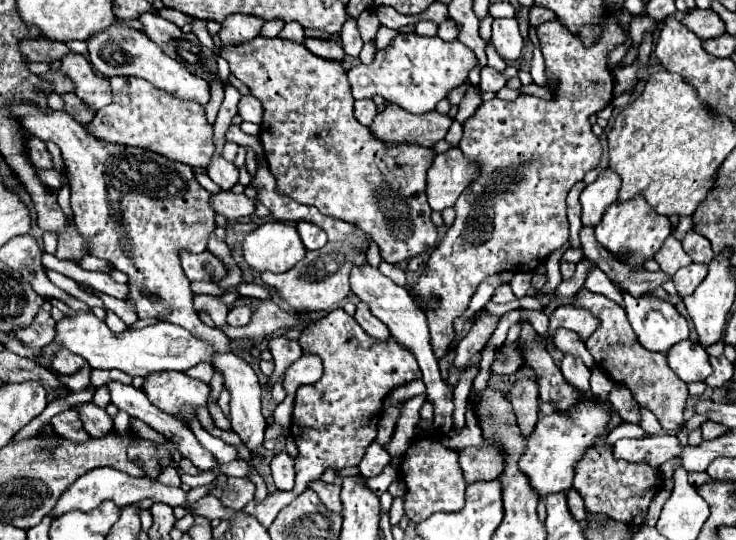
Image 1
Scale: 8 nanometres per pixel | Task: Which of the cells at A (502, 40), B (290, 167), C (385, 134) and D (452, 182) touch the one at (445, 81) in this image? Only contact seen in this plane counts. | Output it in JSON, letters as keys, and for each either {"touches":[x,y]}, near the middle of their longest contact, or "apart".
{"A":"apart","B":{"touches":[350,87]},"C":{"touches":[408,110]},"D":"apart"}

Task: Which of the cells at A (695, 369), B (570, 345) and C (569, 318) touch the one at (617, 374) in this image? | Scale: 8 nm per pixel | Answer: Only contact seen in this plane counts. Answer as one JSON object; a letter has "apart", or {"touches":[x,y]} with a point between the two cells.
{"A":{"touches":[674,371]},"B":{"touches":[589,352]},"C":{"touches":[587,312]}}

